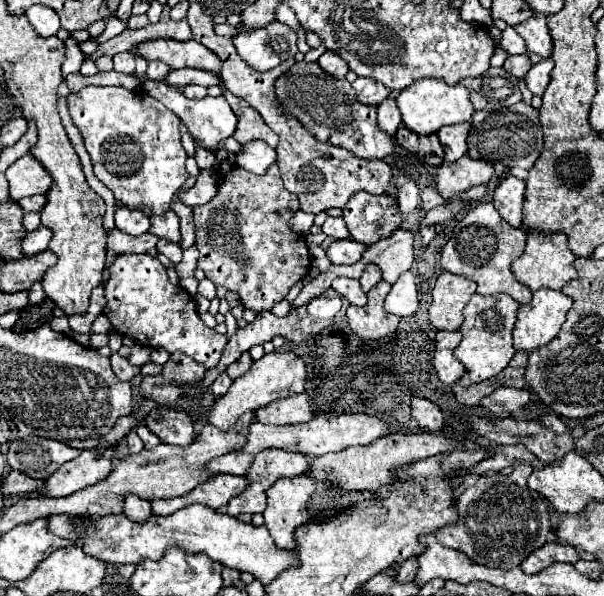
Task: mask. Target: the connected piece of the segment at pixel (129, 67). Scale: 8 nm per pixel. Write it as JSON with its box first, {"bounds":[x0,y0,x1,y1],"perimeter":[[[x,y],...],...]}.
{"bounds":[115,52,135,74],"perimeter":[[[121,52],[115,58],[115,70],[123,74],[133,74],[135,72],[135,56],[133,52]]]}

